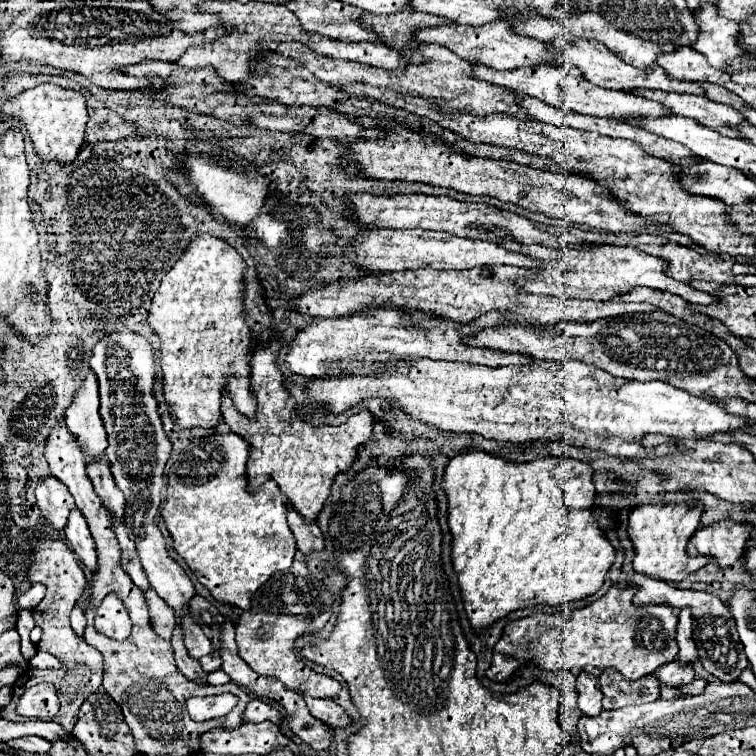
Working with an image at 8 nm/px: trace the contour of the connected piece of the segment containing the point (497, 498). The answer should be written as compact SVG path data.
M468 448L450 460L450 464L446 466L446 474L444 474L444 490L448 496L448 526L452 532L452 564L454 564L454 572L458 574L460 592L462 592L462 600L464 600L468 620L476 630L490 626L494 620L506 616L512 610L536 606L536 604L550 604L550 606L566 604L566 602L590 596L602 586L606 572L614 564L616 548L610 544L610 540L606 538L598 520L594 518L596 492L594 492L592 476L594 476L594 472L586 462L572 460L572 458L556 458L556 456L546 456L540 460L518 464L518 462L510 462L502 456L494 456L490 452L484 452L484 450Z

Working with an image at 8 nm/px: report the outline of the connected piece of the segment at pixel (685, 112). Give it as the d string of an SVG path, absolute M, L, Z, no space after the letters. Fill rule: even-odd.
M662 90L632 92L632 94L640 94L640 96L646 96L650 100L658 100L660 104L670 108L670 112L674 112L678 116L690 116L690 118L698 120L700 124L710 126L716 132L722 132L724 136L740 134L738 126L746 122L746 118L738 110L730 108L728 104L712 102L706 96L676 94L676 92L662 92Z

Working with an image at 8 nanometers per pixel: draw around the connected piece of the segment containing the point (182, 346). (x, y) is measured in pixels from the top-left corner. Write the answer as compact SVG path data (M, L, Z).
M202 234L190 240L152 298L148 322L162 340L164 392L170 414L180 428L216 426L224 386L228 386L242 414L252 416L256 412L256 398L248 388L250 382L246 382L250 378L252 332L244 314L244 290L244 258L222 238Z

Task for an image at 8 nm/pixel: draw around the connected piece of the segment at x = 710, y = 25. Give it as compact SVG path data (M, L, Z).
M706 4L696 20L702 28L702 36L698 38L698 44L692 44L692 48L702 52L708 58L710 66L728 70L734 60L748 54L748 50L744 50L738 42L740 24L718 14L716 4Z

